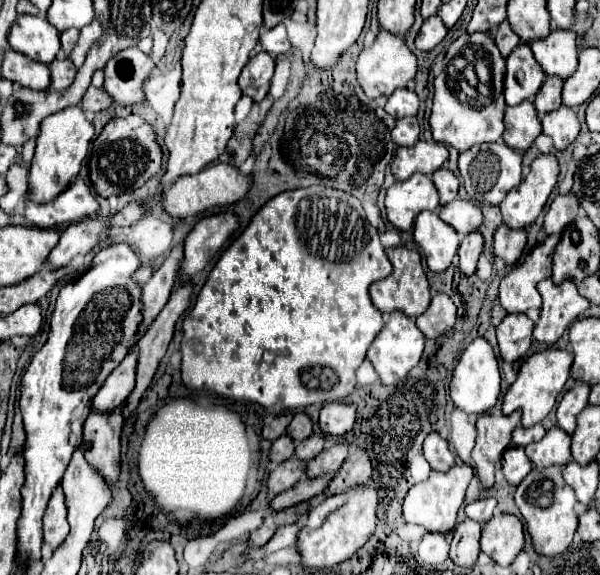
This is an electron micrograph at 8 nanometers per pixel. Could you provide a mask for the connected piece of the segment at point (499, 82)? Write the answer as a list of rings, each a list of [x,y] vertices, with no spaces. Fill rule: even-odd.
[[[489,31],[485,33],[463,33],[453,45],[447,61],[451,61],[455,55],[461,53],[461,49],[465,45],[481,45],[485,47],[485,51],[491,55],[491,73],[493,73],[493,81],[491,81],[491,101],[479,109],[473,109],[467,101],[461,101],[457,97],[457,93],[453,93],[453,89],[447,85],[447,73],[443,71],[439,77],[435,77],[435,93],[433,93],[433,107],[431,107],[431,117],[429,117],[429,125],[431,125],[431,133],[433,133],[433,141],[443,143],[447,147],[455,147],[459,151],[467,151],[477,143],[491,143],[491,141],[499,141],[501,133],[503,133],[503,113],[507,103],[503,101],[503,69],[505,69],[505,59],[503,55],[499,55],[499,49],[495,45],[495,39]]]

